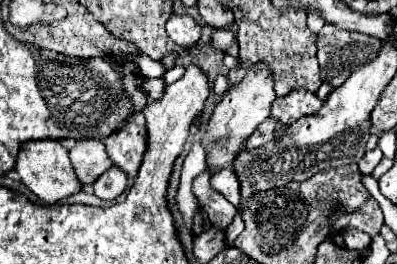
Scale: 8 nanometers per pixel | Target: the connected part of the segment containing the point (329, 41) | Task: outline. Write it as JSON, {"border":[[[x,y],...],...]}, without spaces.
{"border":[[[325,24],[317,34],[317,60],[323,82],[329,82],[335,88],[341,86],[353,70],[375,60],[379,48],[381,40],[377,42],[373,36]]]}

